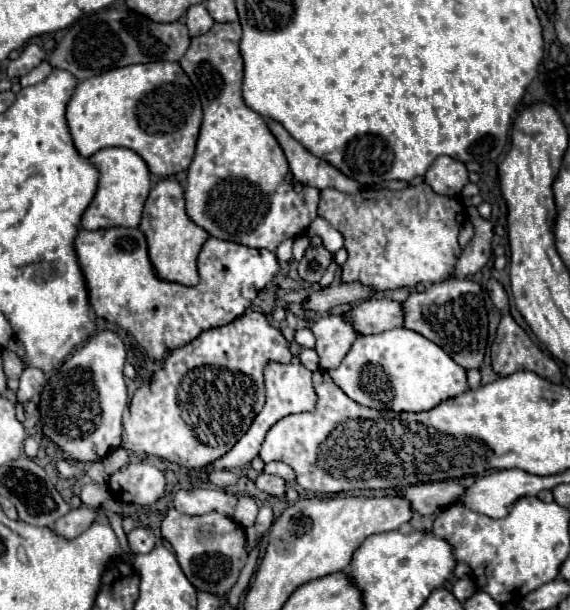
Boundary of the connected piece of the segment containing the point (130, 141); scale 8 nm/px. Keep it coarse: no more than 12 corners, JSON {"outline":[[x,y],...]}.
{"outline":[[177,62],[79,82],[65,118],[83,158],[189,168],[203,112]]}

